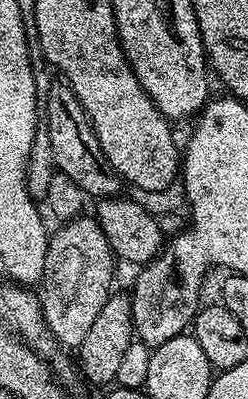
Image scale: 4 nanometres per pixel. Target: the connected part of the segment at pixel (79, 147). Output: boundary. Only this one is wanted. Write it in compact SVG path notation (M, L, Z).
M52 82L48 86L48 101L46 110L42 114L43 123L48 126L52 160L57 169L66 178L78 182L78 186L89 197L107 198L115 196L121 191L122 181L114 166L106 162L102 154L102 146L98 146L98 138L94 134L92 124L88 120L86 110L82 110L82 102L70 91L63 82Z

